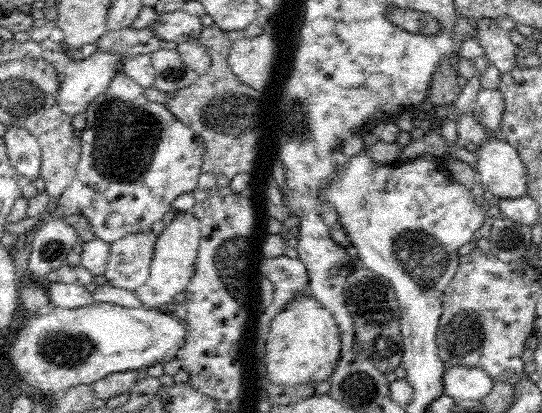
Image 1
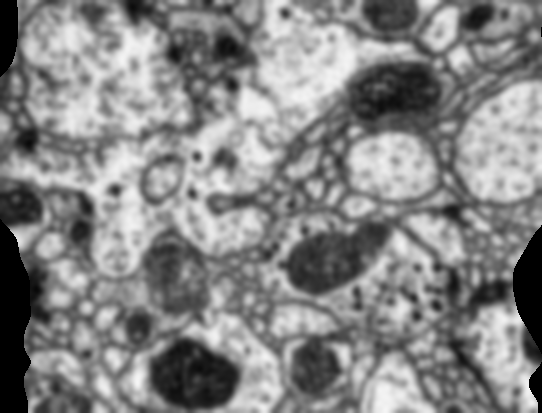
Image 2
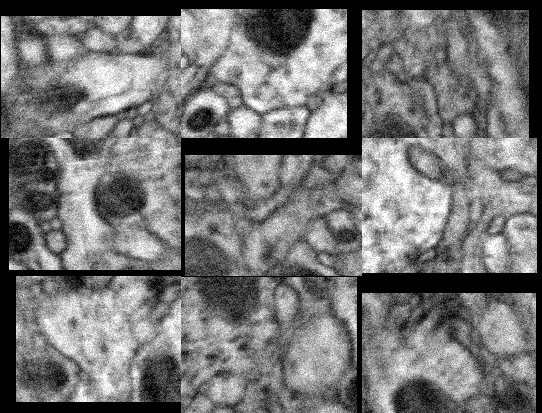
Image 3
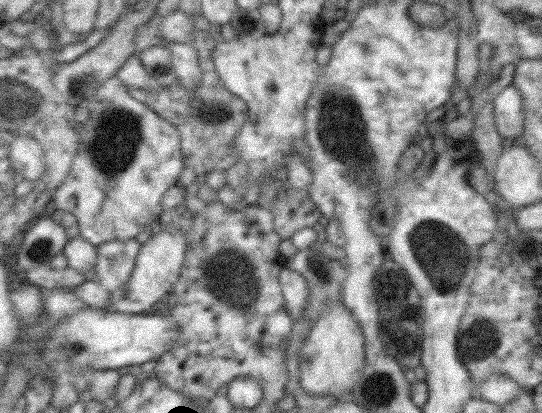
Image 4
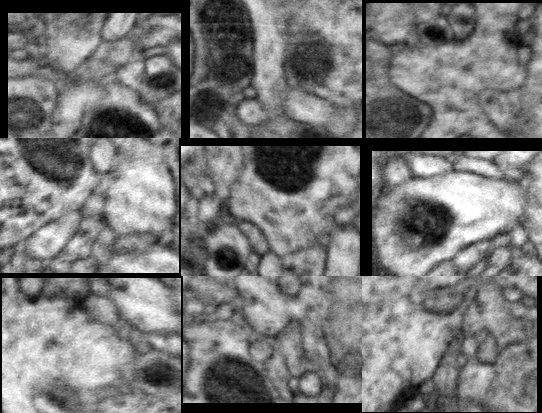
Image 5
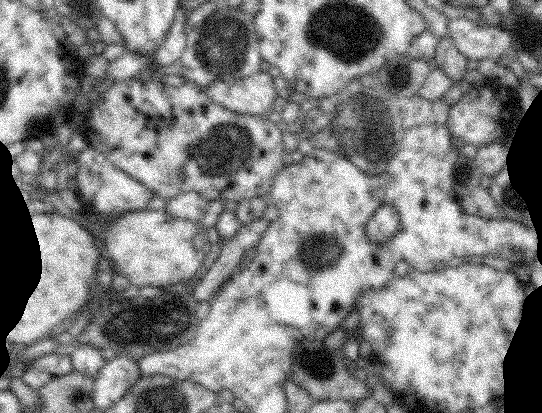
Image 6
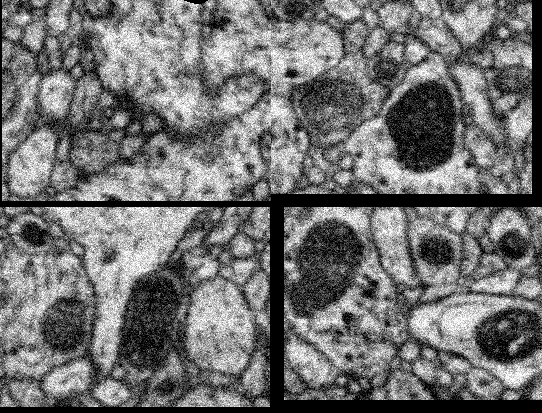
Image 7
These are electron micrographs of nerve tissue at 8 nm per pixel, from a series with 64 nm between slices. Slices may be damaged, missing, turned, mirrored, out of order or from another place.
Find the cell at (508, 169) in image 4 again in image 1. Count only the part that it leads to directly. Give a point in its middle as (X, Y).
(499, 170)

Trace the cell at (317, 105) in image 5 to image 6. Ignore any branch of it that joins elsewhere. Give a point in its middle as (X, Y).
(118, 377)

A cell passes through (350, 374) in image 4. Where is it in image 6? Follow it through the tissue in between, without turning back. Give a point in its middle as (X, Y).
(151, 250)

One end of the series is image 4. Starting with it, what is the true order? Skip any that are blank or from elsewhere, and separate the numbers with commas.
4, 3, 1, 5, 7, 2, 6

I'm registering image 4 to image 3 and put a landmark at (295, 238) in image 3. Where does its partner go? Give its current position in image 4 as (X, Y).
(103, 75)

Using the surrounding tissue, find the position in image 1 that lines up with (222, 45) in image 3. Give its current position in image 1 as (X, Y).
(72, 176)

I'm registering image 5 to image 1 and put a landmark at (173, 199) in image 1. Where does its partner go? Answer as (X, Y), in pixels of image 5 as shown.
(339, 212)

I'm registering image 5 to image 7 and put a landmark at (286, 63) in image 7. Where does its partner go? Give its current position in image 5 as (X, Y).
(439, 82)

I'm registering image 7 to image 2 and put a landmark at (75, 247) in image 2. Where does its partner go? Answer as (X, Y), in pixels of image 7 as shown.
(315, 5)

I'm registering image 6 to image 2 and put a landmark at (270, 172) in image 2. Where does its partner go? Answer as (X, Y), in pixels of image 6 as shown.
(273, 241)

